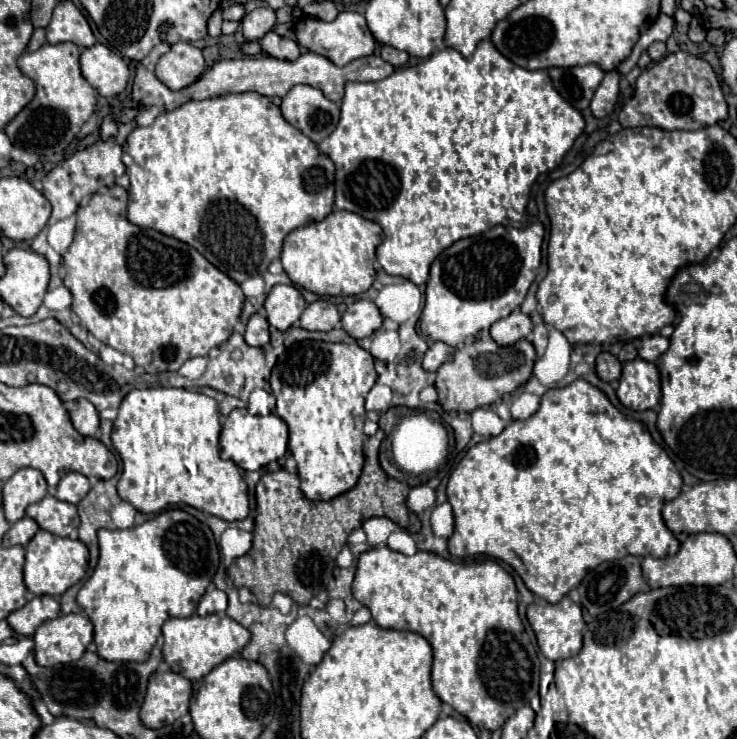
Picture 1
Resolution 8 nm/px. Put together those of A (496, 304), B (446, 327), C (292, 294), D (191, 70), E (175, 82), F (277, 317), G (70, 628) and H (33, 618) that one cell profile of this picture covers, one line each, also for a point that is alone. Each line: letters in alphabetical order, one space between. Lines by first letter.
A B
C F
D E
G
H

